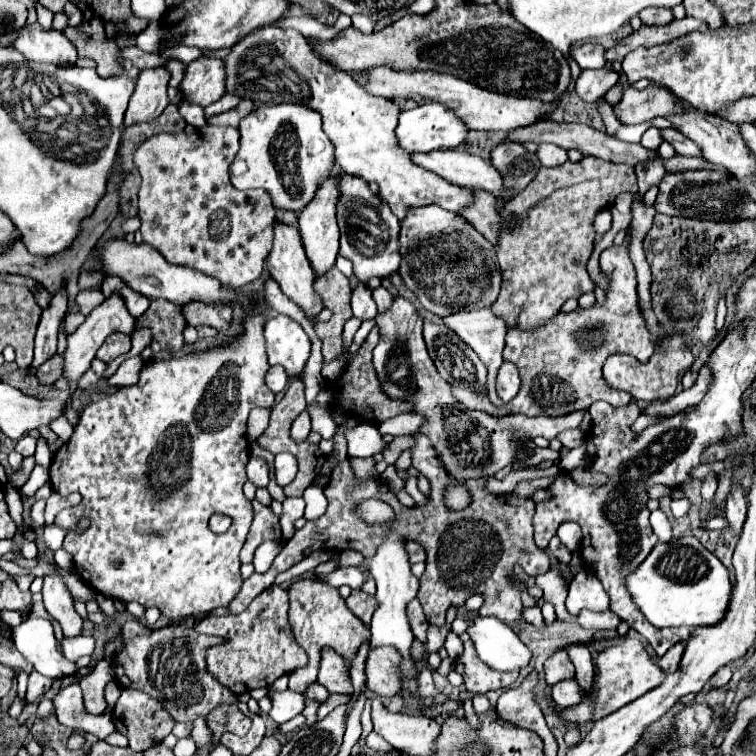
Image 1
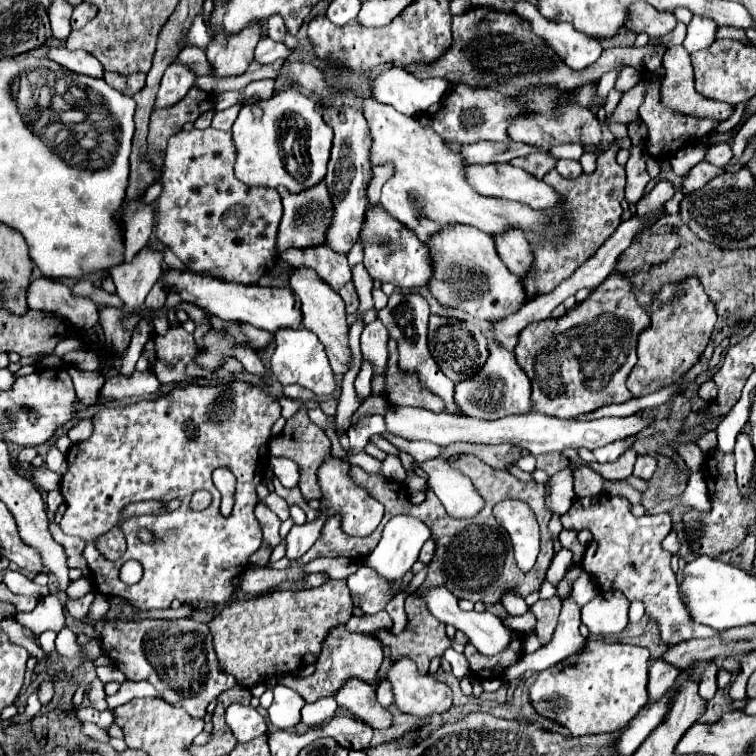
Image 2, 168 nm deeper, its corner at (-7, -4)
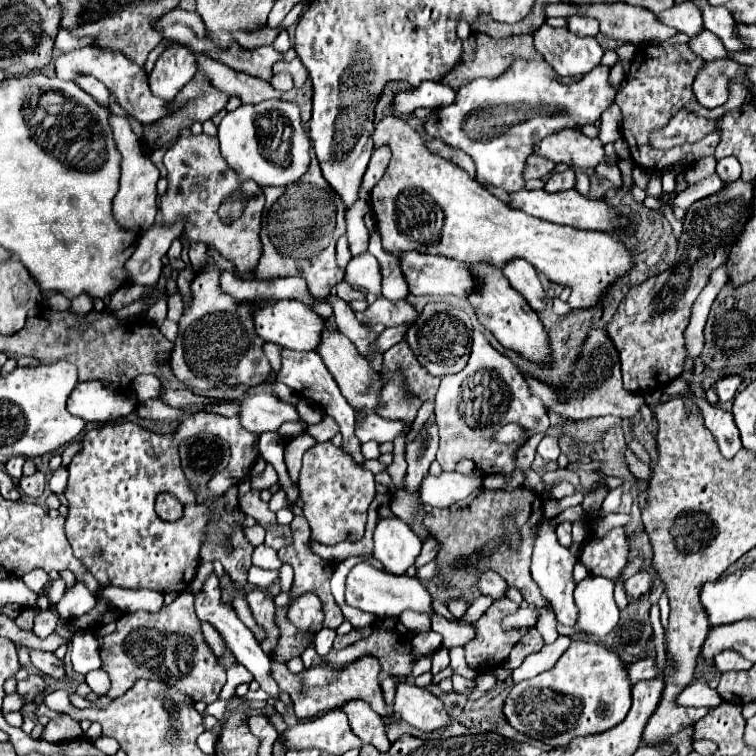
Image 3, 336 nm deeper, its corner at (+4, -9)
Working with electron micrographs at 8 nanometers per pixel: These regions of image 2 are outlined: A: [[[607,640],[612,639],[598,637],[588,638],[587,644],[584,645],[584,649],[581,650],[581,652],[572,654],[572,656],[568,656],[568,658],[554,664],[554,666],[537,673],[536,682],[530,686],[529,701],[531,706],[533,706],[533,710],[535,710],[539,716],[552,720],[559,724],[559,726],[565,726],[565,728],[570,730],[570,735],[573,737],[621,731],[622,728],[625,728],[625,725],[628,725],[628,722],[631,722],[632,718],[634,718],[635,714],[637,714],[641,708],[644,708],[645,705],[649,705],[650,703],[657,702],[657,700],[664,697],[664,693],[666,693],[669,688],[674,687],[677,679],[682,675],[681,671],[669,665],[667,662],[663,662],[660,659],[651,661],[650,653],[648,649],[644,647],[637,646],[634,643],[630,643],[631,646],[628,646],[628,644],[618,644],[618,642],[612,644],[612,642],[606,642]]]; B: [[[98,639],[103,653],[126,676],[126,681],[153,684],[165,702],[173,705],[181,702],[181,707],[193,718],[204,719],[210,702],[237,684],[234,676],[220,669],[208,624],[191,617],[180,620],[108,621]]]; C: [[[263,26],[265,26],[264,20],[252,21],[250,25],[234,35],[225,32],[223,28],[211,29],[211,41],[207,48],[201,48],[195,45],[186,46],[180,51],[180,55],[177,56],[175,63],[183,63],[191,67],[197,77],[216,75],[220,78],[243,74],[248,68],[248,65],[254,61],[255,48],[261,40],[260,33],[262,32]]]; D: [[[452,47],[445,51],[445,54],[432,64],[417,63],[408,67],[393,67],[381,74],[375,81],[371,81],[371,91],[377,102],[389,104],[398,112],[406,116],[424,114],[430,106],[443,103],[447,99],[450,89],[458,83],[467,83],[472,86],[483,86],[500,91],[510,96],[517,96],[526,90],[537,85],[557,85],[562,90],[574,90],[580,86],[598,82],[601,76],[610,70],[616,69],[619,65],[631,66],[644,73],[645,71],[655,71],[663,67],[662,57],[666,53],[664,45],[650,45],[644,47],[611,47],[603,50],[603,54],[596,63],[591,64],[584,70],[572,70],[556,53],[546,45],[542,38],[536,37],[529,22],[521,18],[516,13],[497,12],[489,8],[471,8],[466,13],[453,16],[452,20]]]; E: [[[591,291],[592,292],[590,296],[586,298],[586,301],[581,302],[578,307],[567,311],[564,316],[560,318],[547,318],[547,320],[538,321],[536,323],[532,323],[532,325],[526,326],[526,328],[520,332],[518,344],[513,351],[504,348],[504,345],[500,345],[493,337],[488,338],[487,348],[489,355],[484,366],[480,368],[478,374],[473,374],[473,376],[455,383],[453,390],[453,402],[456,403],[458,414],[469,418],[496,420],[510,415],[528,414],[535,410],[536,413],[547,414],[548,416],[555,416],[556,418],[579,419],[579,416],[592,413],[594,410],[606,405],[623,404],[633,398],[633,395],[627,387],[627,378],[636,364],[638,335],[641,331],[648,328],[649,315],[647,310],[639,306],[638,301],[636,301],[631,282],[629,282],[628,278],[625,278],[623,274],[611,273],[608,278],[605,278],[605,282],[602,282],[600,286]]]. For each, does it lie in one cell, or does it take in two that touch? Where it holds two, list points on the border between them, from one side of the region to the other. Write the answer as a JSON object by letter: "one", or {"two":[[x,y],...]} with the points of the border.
{"A":{"two":[[651,661],[647,668],[647,704]]},"B":"one","C":{"two":[[205,48],[207,62],[211,66],[213,74]]},"D":{"two":[[405,68],[421,78],[444,77],[452,85]]},"E":{"two":[[513,350],[515,360],[529,379],[531,386],[530,396],[534,409]]}}

